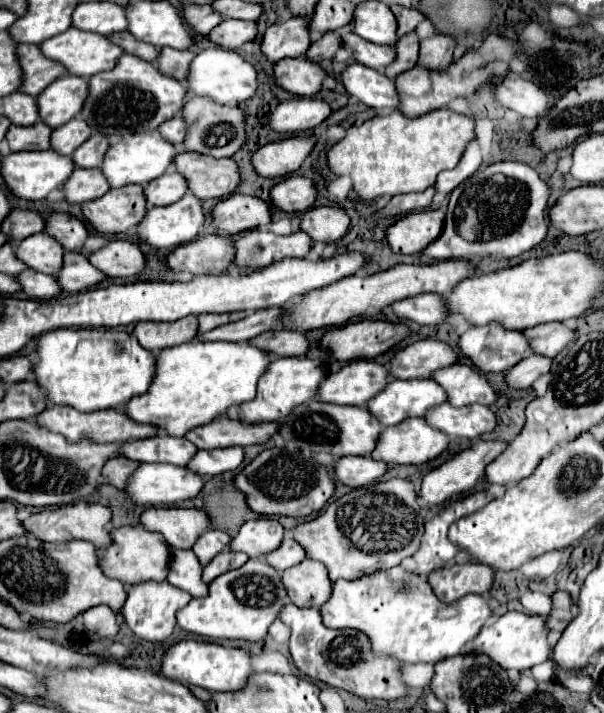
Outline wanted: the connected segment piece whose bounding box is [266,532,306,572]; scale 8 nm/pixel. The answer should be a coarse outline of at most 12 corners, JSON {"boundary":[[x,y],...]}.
{"boundary":[[290,532],[282,546],[266,556],[272,568],[284,572],[306,558],[306,550]]}

